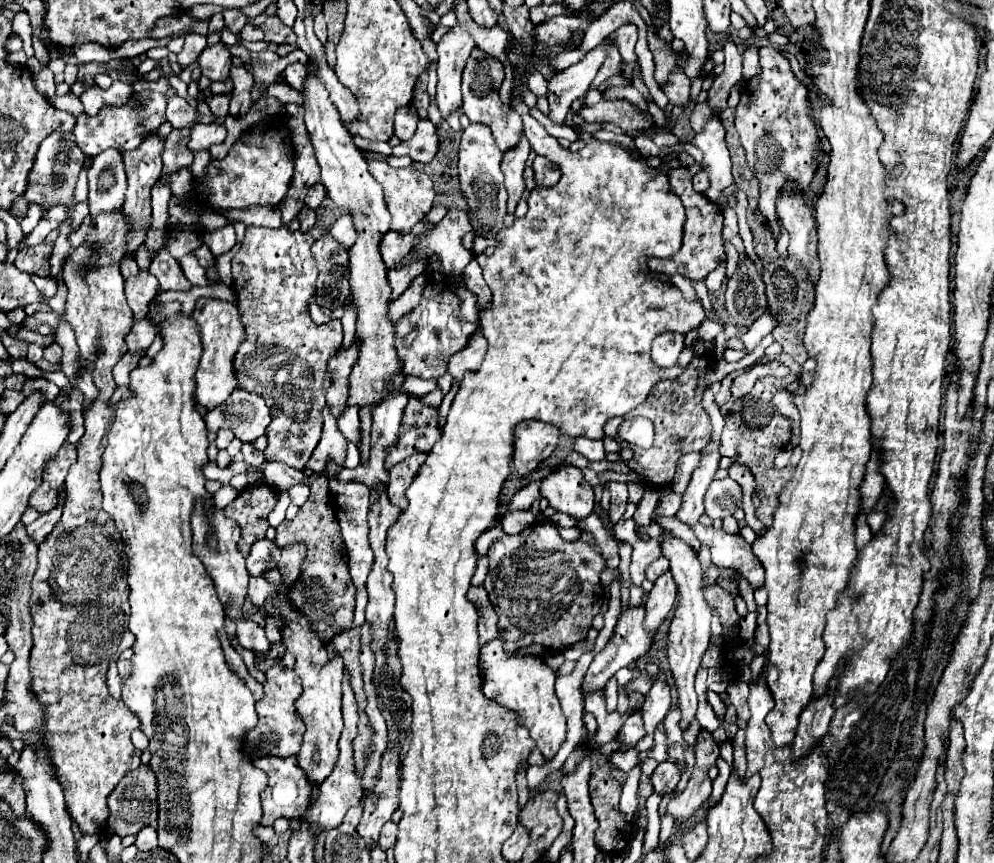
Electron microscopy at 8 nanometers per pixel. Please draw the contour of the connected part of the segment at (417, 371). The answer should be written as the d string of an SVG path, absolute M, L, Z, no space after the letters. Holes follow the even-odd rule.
M428 281L422 293L422 301L418 307L414 307L408 315L396 321L396 351L404 359L404 373L420 379L432 379L442 377L448 369L448 359L464 349L468 343L470 333L476 329L472 323L458 321L458 297L452 293L450 285L444 281ZM428 305L428 307L426 307ZM408 327L418 327L418 335L412 341L412 347L404 347L402 337L408 333Z

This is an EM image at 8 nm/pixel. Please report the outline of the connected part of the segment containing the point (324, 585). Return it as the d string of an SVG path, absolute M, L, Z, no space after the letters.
M318 479L310 491L308 501L300 507L298 515L276 527L276 543L290 545L292 541L304 541L308 545L308 563L304 563L304 577L300 585L292 589L292 603L316 625L316 631L328 643L336 635L336 629L348 629L348 625L352 625L356 587L350 579L346 561L340 555L342 537L330 505L328 481Z

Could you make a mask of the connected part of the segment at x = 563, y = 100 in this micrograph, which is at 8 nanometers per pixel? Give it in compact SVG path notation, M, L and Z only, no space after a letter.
M606 37L598 47L588 51L580 63L560 71L548 83L548 103L550 103L550 119L552 121L564 123L572 101L586 95L592 79L596 77L598 69L602 67L602 63L608 57L608 49L614 45L616 45L614 39Z

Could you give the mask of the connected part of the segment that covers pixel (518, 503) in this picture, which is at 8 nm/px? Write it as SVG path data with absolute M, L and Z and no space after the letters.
M528 483L526 487L522 487L510 501L508 509L530 509L530 505L540 497L540 483Z

